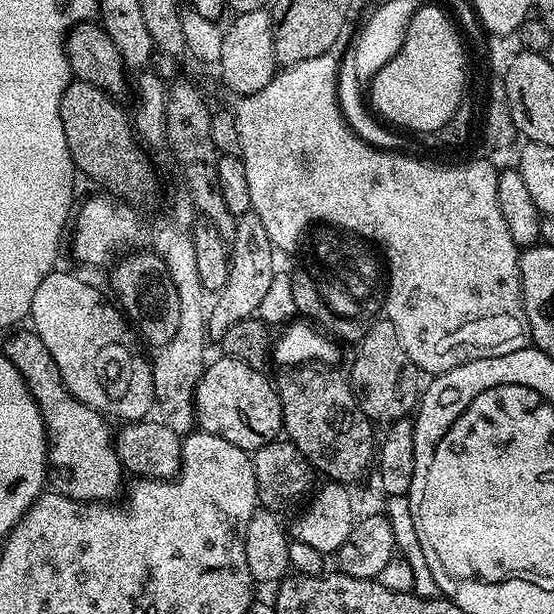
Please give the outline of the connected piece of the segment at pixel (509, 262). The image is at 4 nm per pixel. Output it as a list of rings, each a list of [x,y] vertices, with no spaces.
[[[334,54],[321,57],[309,57],[309,61],[292,63],[271,78],[269,85],[252,95],[244,95],[234,104],[233,110],[237,121],[237,133],[241,133],[241,158],[245,165],[245,177],[249,180],[249,201],[251,210],[261,217],[265,225],[265,233],[269,233],[269,241],[276,252],[291,251],[300,246],[307,231],[307,219],[335,219],[335,223],[347,223],[347,227],[359,227],[359,231],[367,231],[367,235],[379,235],[387,247],[391,247],[391,267],[395,267],[395,287],[391,287],[391,312],[395,315],[391,323],[399,323],[397,333],[401,337],[401,345],[405,353],[415,362],[420,372],[434,377],[443,375],[449,369],[465,365],[469,361],[497,357],[505,353],[513,353],[517,349],[531,343],[531,330],[527,314],[523,308],[523,286],[519,280],[520,248],[515,246],[513,237],[509,237],[509,229],[505,225],[505,217],[501,217],[501,205],[497,205],[497,181],[499,171],[494,162],[483,161],[480,167],[472,163],[463,168],[462,173],[437,173],[431,167],[425,167],[420,157],[410,159],[407,153],[396,153],[394,150],[383,150],[366,143],[343,116],[339,108],[338,89],[341,70]]]

